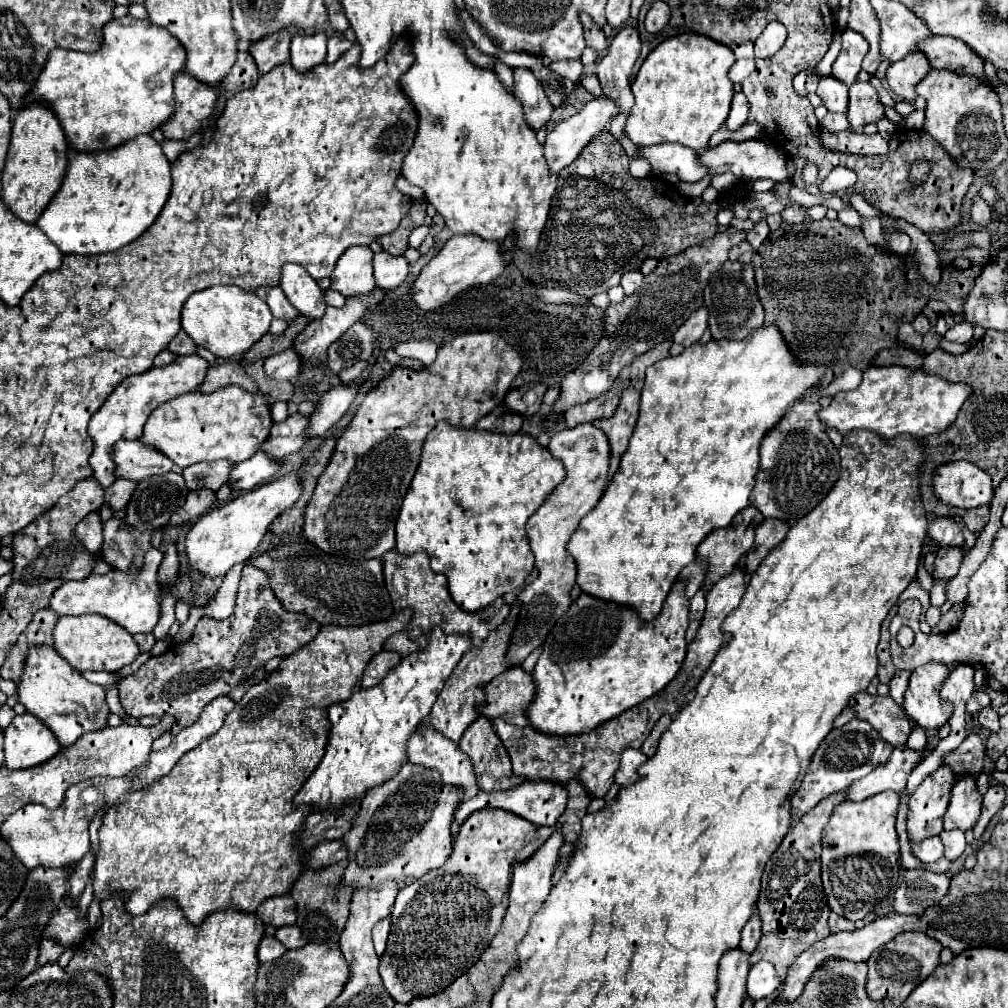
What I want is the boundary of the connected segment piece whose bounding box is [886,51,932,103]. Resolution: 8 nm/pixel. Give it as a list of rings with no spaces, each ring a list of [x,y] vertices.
[[[916,51],[912,53],[912,57],[904,57],[904,61],[892,63],[886,71],[886,81],[896,95],[906,99],[908,103],[914,103],[914,97],[916,97],[914,89],[930,73],[930,69],[932,67],[926,55]]]

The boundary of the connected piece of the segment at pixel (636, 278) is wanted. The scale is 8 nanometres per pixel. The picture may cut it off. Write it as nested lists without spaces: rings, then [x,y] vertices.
[[[628,271],[620,279],[620,285],[622,285],[626,295],[632,295],[640,287],[640,283],[642,283],[642,273],[640,271]]]

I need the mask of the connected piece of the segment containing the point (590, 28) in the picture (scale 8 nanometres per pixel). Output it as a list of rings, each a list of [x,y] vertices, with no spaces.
[[[582,13],[582,15],[580,15],[580,21],[582,21],[582,25],[584,25],[586,45],[592,47],[596,53],[602,53],[602,51],[608,47],[608,41],[606,41],[606,35],[602,33],[602,29],[590,19],[588,13]]]

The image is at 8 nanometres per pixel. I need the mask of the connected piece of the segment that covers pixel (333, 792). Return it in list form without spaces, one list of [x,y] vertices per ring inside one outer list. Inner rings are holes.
[[[434,627],[432,635],[430,635],[430,645],[426,651],[404,657],[400,661],[400,665],[396,665],[392,669],[392,673],[388,673],[388,677],[380,685],[376,685],[372,689],[360,689],[350,699],[330,705],[328,719],[330,719],[332,727],[330,727],[330,735],[328,735],[326,753],[324,753],[320,765],[314,769],[314,773],[308,777],[308,781],[296,795],[294,803],[296,805],[308,803],[308,805],[314,805],[314,809],[336,811],[336,809],[348,805],[350,799],[364,797],[370,787],[382,785],[384,781],[394,777],[398,773],[400,765],[406,763],[408,737],[412,735],[416,725],[422,723],[430,715],[430,709],[432,709],[436,697],[440,695],[440,689],[444,687],[452,669],[458,665],[462,653],[468,649],[470,649],[468,635],[446,635],[446,633],[442,633],[442,629]]]

